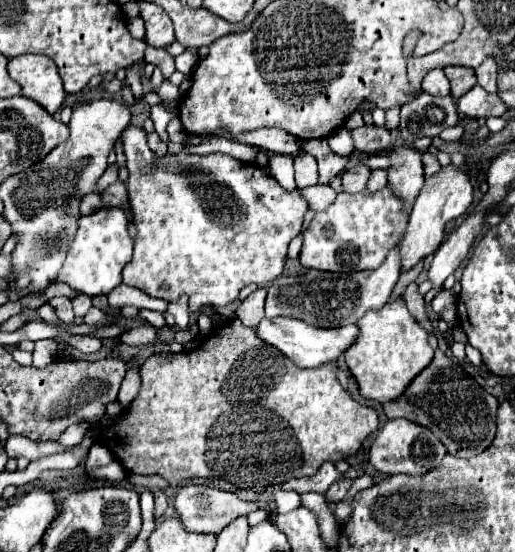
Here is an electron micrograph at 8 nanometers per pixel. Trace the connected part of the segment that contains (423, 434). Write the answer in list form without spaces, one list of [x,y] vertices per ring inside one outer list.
[[[398,418],[388,420],[384,428],[378,432],[372,448],[370,448],[370,464],[384,474],[424,474],[436,466],[440,466],[442,458],[446,456],[444,444],[424,426],[418,426],[410,420]]]

